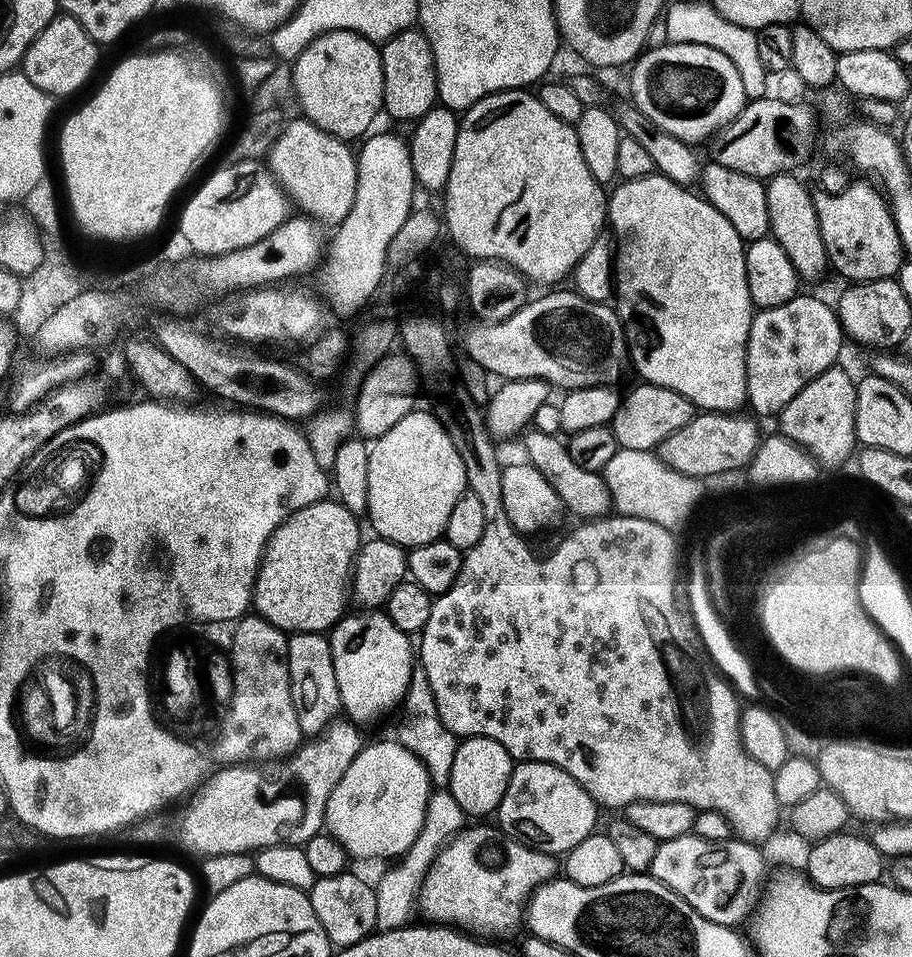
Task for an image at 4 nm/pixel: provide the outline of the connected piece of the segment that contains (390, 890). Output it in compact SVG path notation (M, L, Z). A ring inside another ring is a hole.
M438 788L429 796L427 802L426 818L423 819L422 830L410 848L401 857L399 862L388 869L375 883L375 902L377 913L375 915L376 928L384 931L388 928L404 927L411 921L422 881L433 864L434 858L448 840L452 839L461 828L465 827L466 814L455 801L454 796L446 788Z

